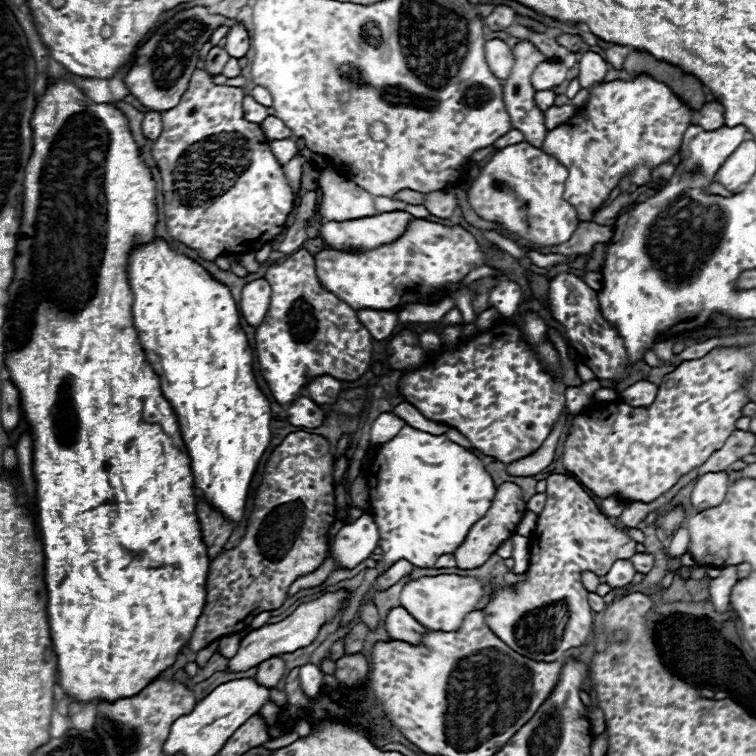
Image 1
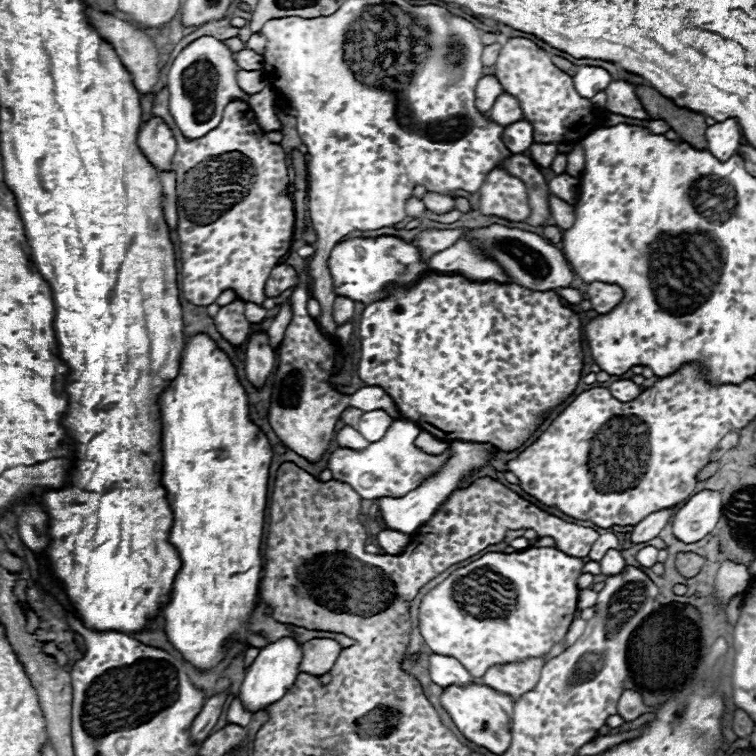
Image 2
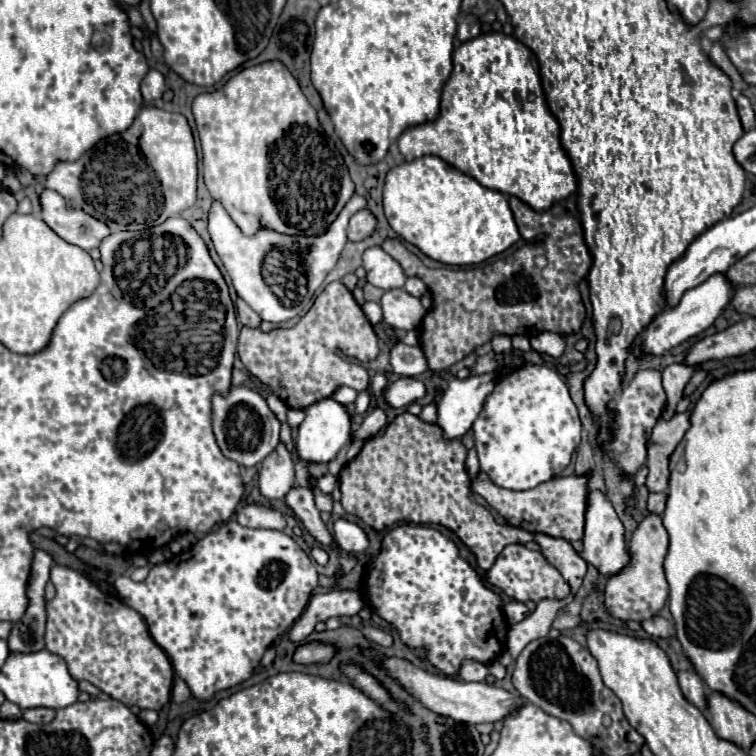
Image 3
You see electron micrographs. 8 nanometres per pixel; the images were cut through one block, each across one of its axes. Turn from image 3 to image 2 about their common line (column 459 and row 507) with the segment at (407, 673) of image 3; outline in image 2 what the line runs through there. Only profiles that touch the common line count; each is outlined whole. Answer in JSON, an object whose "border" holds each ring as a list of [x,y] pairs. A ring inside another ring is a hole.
{"border":[[[702,490],[690,496],[672,518],[672,534],[684,542],[692,544],[702,540],[716,526],[722,510],[722,500],[714,490]]]}

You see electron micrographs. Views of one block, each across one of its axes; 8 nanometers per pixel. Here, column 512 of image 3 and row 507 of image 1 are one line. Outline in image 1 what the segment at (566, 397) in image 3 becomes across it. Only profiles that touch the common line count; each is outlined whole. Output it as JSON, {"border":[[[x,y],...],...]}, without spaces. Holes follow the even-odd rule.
{"border":[[[404,426],[390,442],[378,448],[371,468],[375,478],[370,478],[370,508],[374,522],[378,524],[378,548],[382,550],[382,560],[378,568],[367,569],[364,582],[354,592],[346,612],[342,614],[340,626],[346,626],[356,616],[358,607],[370,590],[374,578],[386,572],[398,560],[408,560],[418,568],[434,568],[434,562],[442,554],[454,554],[456,548],[466,540],[470,528],[488,512],[496,494],[496,484],[492,476],[486,472],[480,458],[476,458],[466,448],[450,442],[444,434],[434,436],[412,426]]]}

